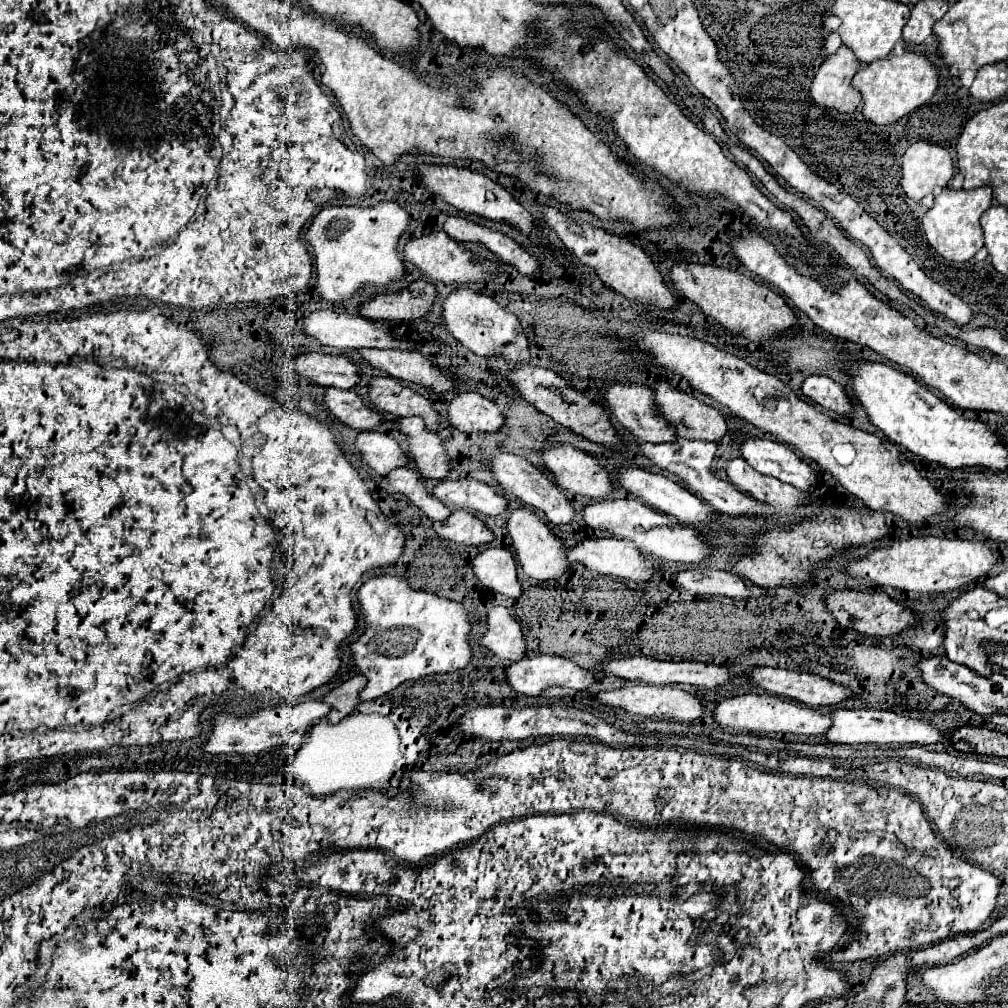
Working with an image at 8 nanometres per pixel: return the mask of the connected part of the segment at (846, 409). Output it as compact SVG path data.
M809 376L809 378L805 378L801 390L809 400L813 400L815 404L819 404L827 410L833 410L841 416L851 414L851 402L849 402L843 386L839 386L837 382L833 382L827 376Z

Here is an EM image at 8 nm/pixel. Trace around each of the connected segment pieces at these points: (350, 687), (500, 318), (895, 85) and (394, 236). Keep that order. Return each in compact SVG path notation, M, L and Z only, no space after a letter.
M359 674L359 676L353 676L349 680L337 684L329 694L325 694L323 702L327 702L331 706L331 710L327 714L329 722L343 720L343 716L347 716L359 704L357 694L365 686L365 682L367 682L367 678Z
M465 286L451 290L449 296L443 300L441 320L447 332L477 356L499 354L499 356L511 358L511 362L529 362L529 350L527 350L529 342L521 330L519 320L513 314L505 312L493 298L481 292L475 292Z
M905 50L899 56L891 56L891 58L883 58L883 60L865 64L853 76L853 86L861 90L861 96L863 96L861 112L865 114L867 120L875 124L893 124L899 118L903 118L905 114L923 106L935 94L939 86L939 70L929 60L927 54Z
M381 200L373 206L323 206L305 234L305 242L315 254L315 288L321 298L343 302L359 286L401 280L405 276L405 264L397 254L397 242L407 226L407 212L391 200Z

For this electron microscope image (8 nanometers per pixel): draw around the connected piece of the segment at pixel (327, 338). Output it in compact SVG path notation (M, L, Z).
M317 310L309 312L301 318L297 318L305 330L307 336L315 338L321 344L335 346L341 350L353 350L353 348L407 348L407 344L401 344L399 340L391 338L391 334L383 328L377 326L373 320L363 318L359 314L339 314L333 310Z

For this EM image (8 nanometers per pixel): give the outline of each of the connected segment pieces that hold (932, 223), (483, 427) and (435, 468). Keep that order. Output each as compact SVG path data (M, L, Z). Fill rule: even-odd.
M981 186L975 190L953 190L943 188L943 192L935 198L935 204L923 216L923 230L927 242L945 258L965 262L971 260L983 248L983 228L981 228L981 214L991 208L993 194L991 188Z
M459 392L447 404L449 426L471 434L471 432L495 432L503 426L503 414L489 398L477 392Z
M399 418L395 428L407 438L411 448L411 458L417 470L435 480L445 480L449 472L449 456L441 446L441 438L435 432L425 430L423 420L419 418Z

